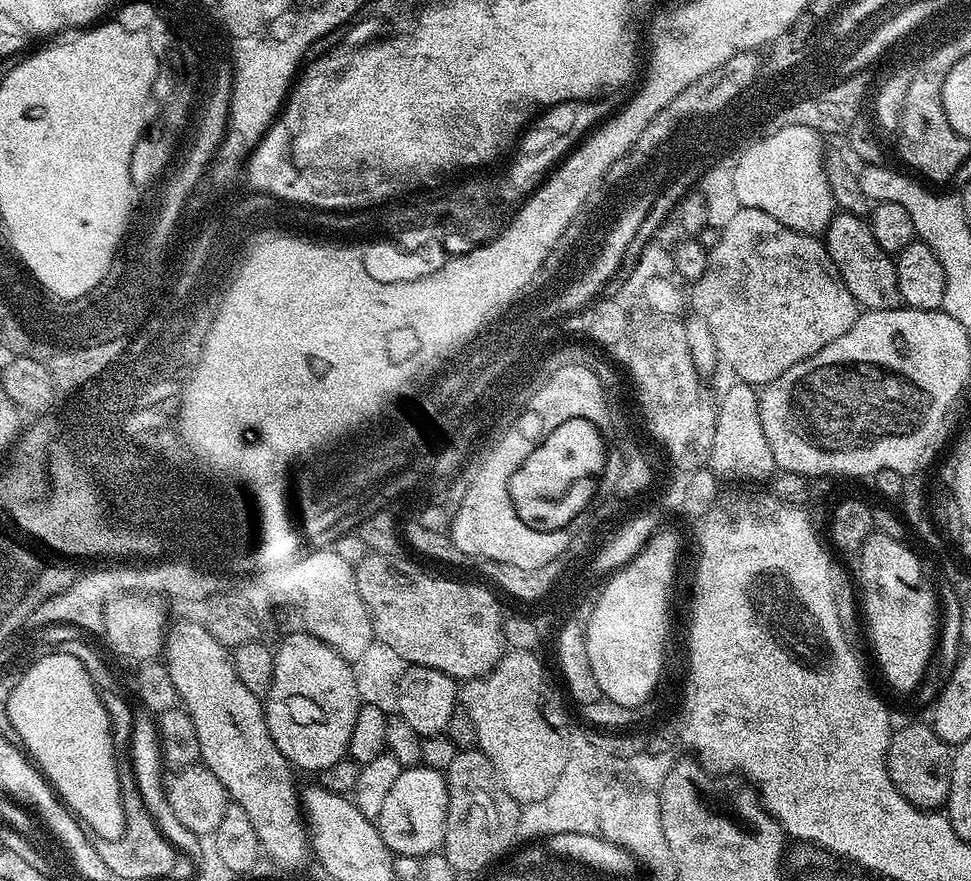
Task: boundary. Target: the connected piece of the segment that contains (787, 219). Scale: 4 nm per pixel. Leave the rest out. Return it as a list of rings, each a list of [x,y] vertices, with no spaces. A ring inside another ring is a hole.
[[[804,125],[777,127],[770,141],[756,144],[734,168],[734,188],[742,188],[741,208],[753,208],[770,214],[787,228],[805,234],[820,234],[837,211],[825,168],[825,149],[820,149],[821,133]]]

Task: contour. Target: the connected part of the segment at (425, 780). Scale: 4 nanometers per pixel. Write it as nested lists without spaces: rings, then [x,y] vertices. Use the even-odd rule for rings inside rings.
[[[408,766],[403,769],[398,778],[398,782],[394,782],[394,786],[390,786],[390,794],[386,797],[386,803],[382,806],[382,814],[378,817],[378,827],[380,829],[380,837],[382,842],[386,842],[388,849],[396,856],[418,856],[425,857],[433,855],[443,845],[444,835],[446,834],[446,810],[448,809],[448,791],[446,790],[446,782],[444,781],[444,772],[439,772],[433,768],[425,768],[423,766]]]

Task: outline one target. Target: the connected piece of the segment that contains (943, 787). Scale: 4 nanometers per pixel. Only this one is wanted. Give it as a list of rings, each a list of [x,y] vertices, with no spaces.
[[[931,723],[904,724],[888,740],[888,777],[890,782],[916,808],[936,810],[948,799],[952,781],[953,749],[938,736]]]

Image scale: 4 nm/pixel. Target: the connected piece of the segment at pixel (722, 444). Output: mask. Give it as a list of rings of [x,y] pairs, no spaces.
[[[743,382],[733,385],[718,400],[714,441],[706,461],[710,472],[717,479],[769,481],[776,470],[776,463],[762,429],[760,399],[757,389]]]

